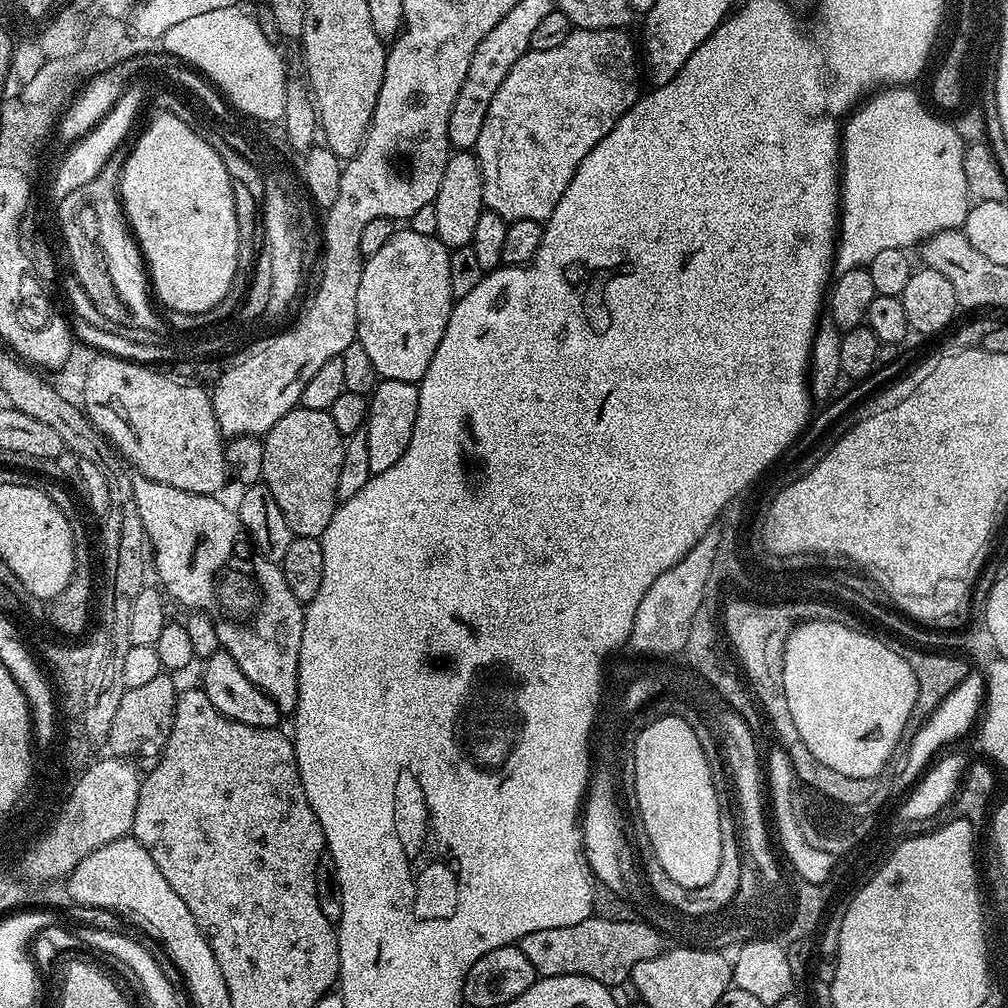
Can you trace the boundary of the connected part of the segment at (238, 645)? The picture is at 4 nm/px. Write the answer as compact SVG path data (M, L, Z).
M139 474L133 475L132 481L134 482L134 499L138 501L138 515L142 517L144 535L150 545L151 559L152 556L156 559L156 576L161 580L159 583L162 585L163 591L171 599L173 596L182 607L192 608L188 610L195 610L197 613L209 616L212 623L216 625L216 633L218 634L221 649L228 652L230 658L234 658L234 662L238 662L238 670L242 670L242 674L246 674L246 678L250 678L250 682L254 682L254 686L261 688L276 703L278 710L282 714L295 713L298 706L298 656L302 650L302 626L304 625L305 605L298 598L294 598L294 594L290 594L290 586L286 586L284 571L281 570L279 563L275 560L265 560L263 556L254 551L254 545L249 540L248 533L245 532L240 524L239 515L233 509L231 512L222 501L216 500L220 498L215 495L199 496L196 492L178 490L174 486L154 482L150 478Z

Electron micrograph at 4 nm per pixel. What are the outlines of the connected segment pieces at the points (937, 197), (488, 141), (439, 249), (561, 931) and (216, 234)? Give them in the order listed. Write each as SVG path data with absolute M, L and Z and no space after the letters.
M889 86L875 94L869 95L843 121L842 124L842 187L840 189L840 222L838 225L838 239L836 241L836 258L834 268L837 273L845 272L851 268L867 268L870 262L874 262L874 257L882 250L894 250L902 248L912 250L912 247L920 246L924 241L938 234L940 231L950 231L952 229L963 229L968 209L970 207L970 197L966 186L966 170L962 170L964 161L964 150L966 140L960 137L960 132L952 124L947 124L944 120L939 120L926 105L920 101L920 96L912 86Z
M578 28L570 34L570 38L566 38L566 42L562 42L562 46L554 46L551 50L530 50L525 56L518 58L518 62L514 62L514 66L510 66L510 74L506 74L502 86L498 86L494 98L490 98L490 110L486 110L486 122L482 122L482 134L478 134L478 142L474 149L474 155L482 170L482 194L487 211L498 214L503 220L509 222L514 220L544 222L551 216L554 206L558 206L562 194L566 194L566 186L570 186L570 178L574 178L574 170L578 170L582 158L586 158L586 154L590 154L590 150L594 150L594 146L598 146L598 142L602 142L602 138L606 138L606 134L610 134L610 130L614 130L618 118L622 118L622 114L626 110L630 110L630 106L634 106L634 102L638 98L638 91L636 92L638 52L636 54L632 49L632 40L627 36L628 34L627 31L619 28L607 28L606 30Z
M397 230L390 238L390 242L386 242L386 246L382 246L382 250L378 250L378 254L367 257L363 261L358 275L360 281L358 282L356 340L362 346L362 350L366 350L370 362L374 362L374 370L380 380L397 380L398 382L416 384L426 374L426 370L430 366L430 358L434 358L434 350L438 350L438 342L442 342L442 334L446 334L446 322L450 322L450 314L454 303L450 290L450 249L442 241L437 240L435 236L414 234L410 230Z
M593 914L588 919L574 926L558 926L554 930L534 930L534 934L526 934L518 941L518 947L526 958L530 958L530 966L534 966L537 977L542 976L585 976L594 982L602 982L609 986L617 986L631 977L634 966L638 962L646 962L646 958L654 958L665 951L665 937L659 927L636 920L607 920L604 916Z
M162 114L162 116L158 117L156 121L153 122L152 125L149 126L148 129L145 130L144 133L141 134L140 137L136 140L136 145L132 148L132 153L128 156L128 161L125 162L124 168L122 164L122 171L118 176L118 195L124 205L124 214L128 217L128 223L132 225L132 232L136 236L136 241L140 244L140 250L144 254L144 258L146 261L146 267L150 273L150 284L154 289L154 296L157 301L160 300L165 304L165 309L174 310L174 311L184 311L184 312L206 312L210 311L212 307L218 306L220 302L224 298L227 297L227 291L231 288L231 283L234 282L234 274L235 268L238 266L238 242L240 239L238 238L238 218L236 217L236 207L234 206L234 194L232 193L232 186L234 181L232 180L230 174L227 173L226 166L223 165L222 158L218 156L218 154L209 146L206 140L203 140L198 134L194 132L186 124L186 122L182 122L178 119L178 117L169 114Z

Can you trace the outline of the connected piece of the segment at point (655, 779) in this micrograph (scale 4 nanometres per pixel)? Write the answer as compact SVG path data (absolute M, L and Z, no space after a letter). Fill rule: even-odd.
M666 716L635 734L636 808L648 835L647 847L678 886L701 888L714 882L722 854L720 808L711 766L694 730L680 716Z

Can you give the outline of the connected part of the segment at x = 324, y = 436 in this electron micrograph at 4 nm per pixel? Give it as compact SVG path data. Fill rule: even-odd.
M294 407L263 437L262 450L262 483L274 494L274 502L278 502L278 510L282 510L282 518L290 526L293 536L320 537L330 526L330 518L334 518L338 507L338 474L342 474L342 458L346 437L334 426L331 411L306 410Z

